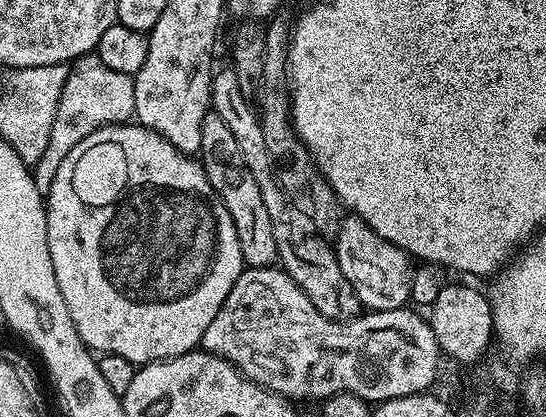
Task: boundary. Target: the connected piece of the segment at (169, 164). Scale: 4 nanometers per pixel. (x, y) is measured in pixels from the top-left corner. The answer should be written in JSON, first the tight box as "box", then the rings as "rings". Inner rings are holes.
{"box":[45,121,245,365],"rings":[[[133,121],[95,129],[71,149],[49,185],[45,212],[47,249],[51,249],[51,265],[55,265],[55,281],[59,281],[59,293],[63,293],[63,301],[67,301],[67,313],[71,313],[71,321],[75,321],[79,337],[94,352],[127,357],[127,361],[134,365],[158,363],[160,359],[174,359],[194,350],[200,344],[203,333],[207,333],[207,325],[215,321],[215,313],[219,313],[223,301],[227,301],[227,293],[231,293],[245,267],[243,253],[239,249],[239,233],[235,233],[235,221],[231,221],[231,213],[227,213],[211,181],[207,181],[207,173],[200,162]]]}

